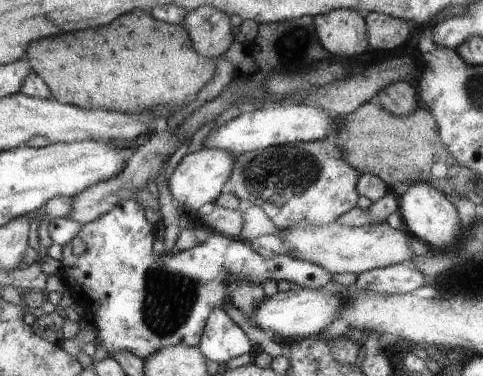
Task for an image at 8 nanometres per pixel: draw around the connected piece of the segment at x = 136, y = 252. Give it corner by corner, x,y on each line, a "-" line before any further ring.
127,200
119,202
110,212
107,212
104,216
101,216
95,221
86,223
77,234
86,243
86,250
76,256
73,253
72,245
63,246
63,258
61,260
61,277
66,283
70,296
74,302
77,302
85,309
85,314
90,316
93,320
94,326
97,328
97,341
95,344
100,344
107,352
108,357
112,357
115,353
123,351
124,353
132,353
137,357
146,360
151,354
158,353
159,350
166,349
169,346
174,345
186,345
186,346
198,346
202,343
203,330
206,328
206,324
215,309
223,309
224,304
231,303
231,294
229,293
229,281
231,277
239,278
242,282
249,281
257,285
262,284
266,280
274,280
274,282
292,282
295,287
315,289
323,287
331,283
331,274
324,268
306,261
301,261
291,257
290,255
276,255
272,258
266,258
258,251
254,250
248,243
241,239
228,238
227,236
212,233
203,243
199,246
191,249
186,249
178,252
177,254
172,251
164,254
156,254
152,250
152,244
154,244
154,226
148,222
147,216
144,216
144,208
136,200

